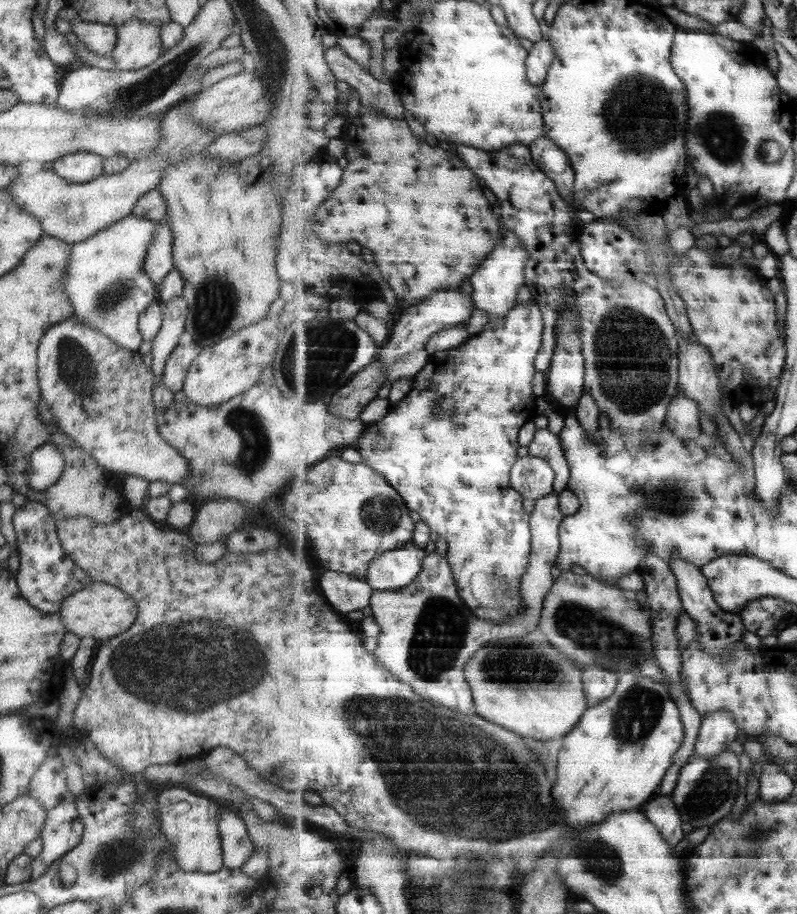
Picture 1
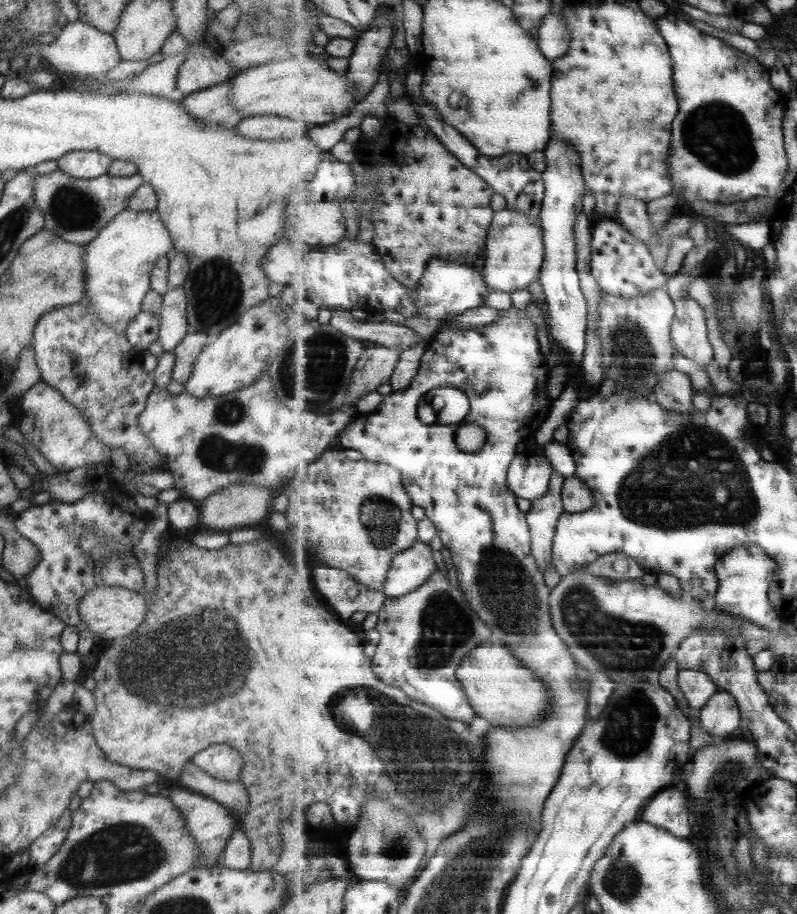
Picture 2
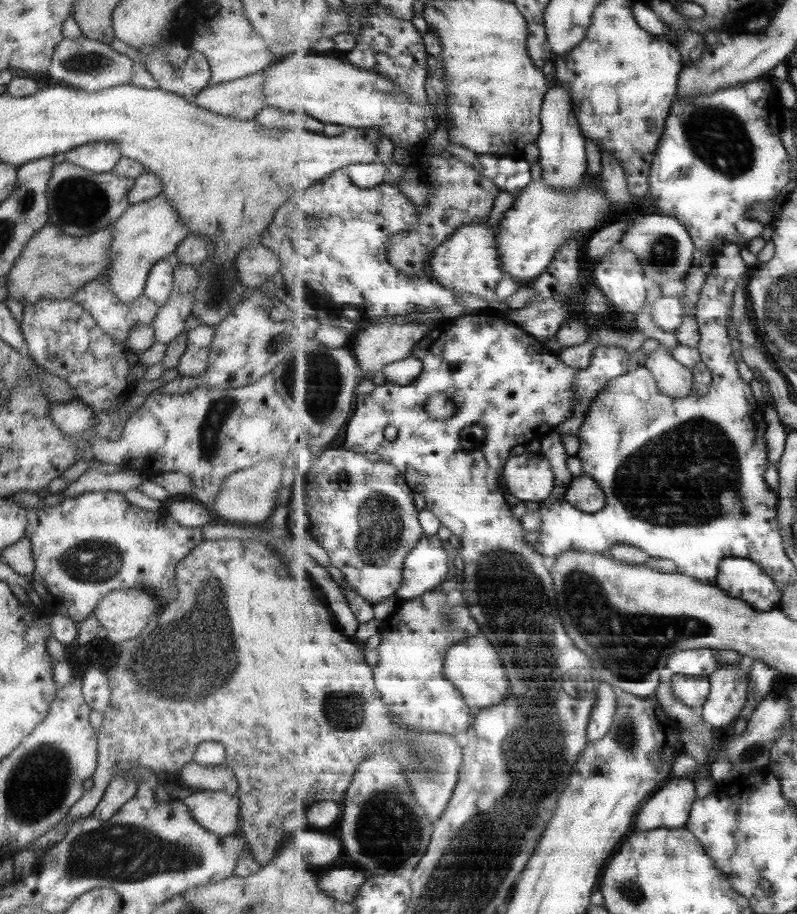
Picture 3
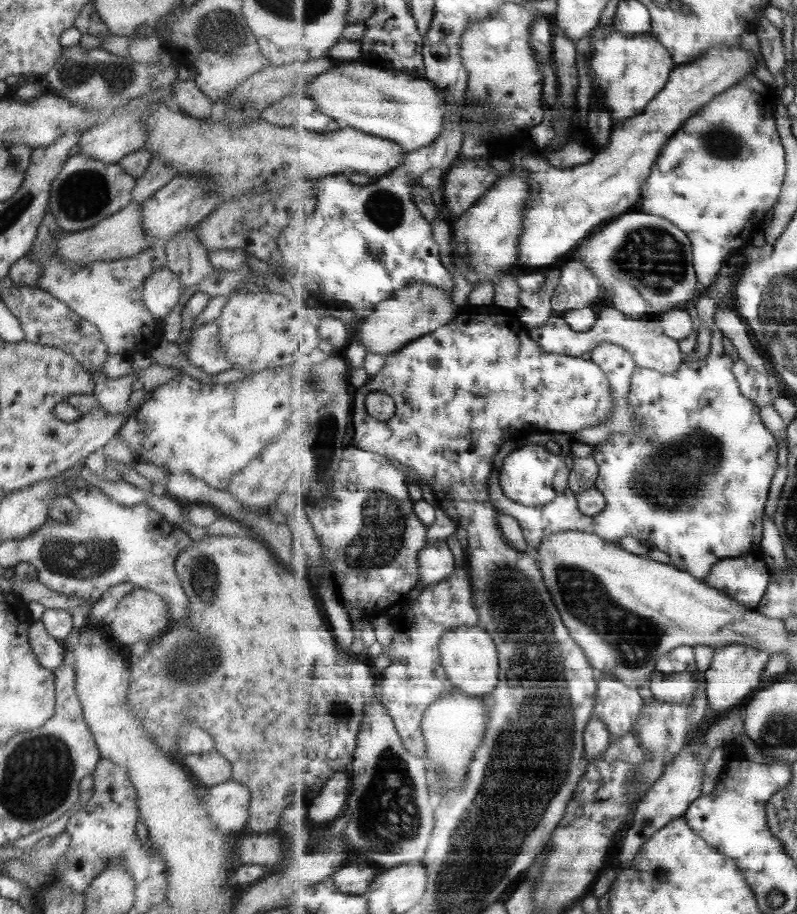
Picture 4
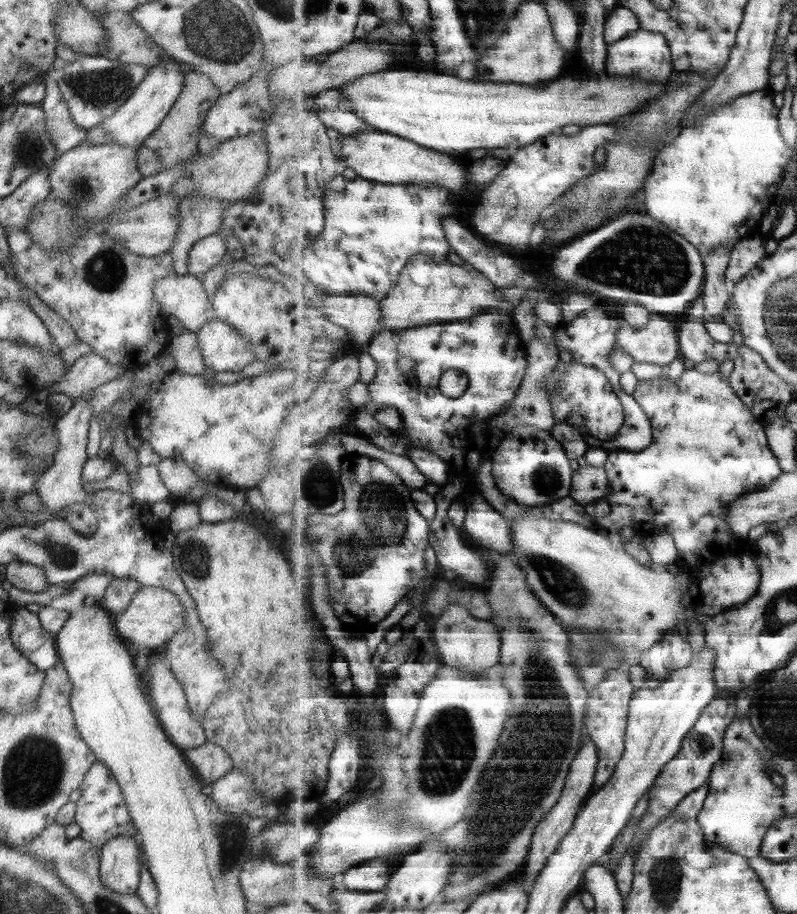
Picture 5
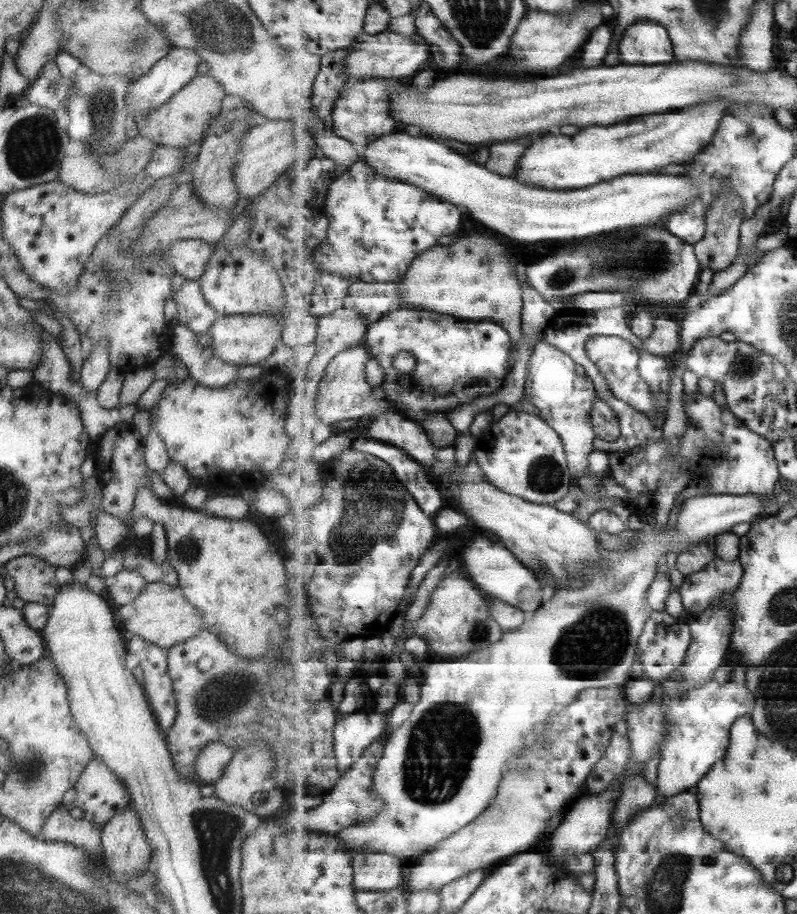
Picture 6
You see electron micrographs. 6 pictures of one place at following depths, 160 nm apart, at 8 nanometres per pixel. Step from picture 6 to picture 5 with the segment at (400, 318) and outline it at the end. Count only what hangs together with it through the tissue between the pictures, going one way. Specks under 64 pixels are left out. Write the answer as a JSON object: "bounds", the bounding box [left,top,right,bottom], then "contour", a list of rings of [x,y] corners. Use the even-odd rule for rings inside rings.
{"bounds":[354,311,528,498],"contour":[[[497,311],[443,324],[395,330],[381,329],[372,338],[366,351],[377,361],[378,373],[375,380],[368,385],[370,401],[363,408],[357,409],[355,413],[354,424],[359,428],[359,434],[367,436],[373,444],[377,444],[377,447],[401,456],[408,457],[408,452],[413,447],[430,450],[431,453],[448,462],[450,474],[459,474],[469,480],[471,486],[467,482],[461,484],[462,498],[470,493],[478,492],[474,478],[480,462],[488,457],[485,451],[488,431],[491,429],[488,420],[503,414],[509,408],[522,385],[528,367],[528,349],[523,344],[513,316]],[[400,356],[415,360],[416,378],[408,378],[401,374],[399,366],[397,366]],[[451,368],[461,370],[468,378],[467,389],[461,398],[447,398],[439,392],[439,378]],[[385,406],[394,406],[401,414],[404,424],[402,432],[394,432],[375,420],[377,410],[381,410]]]}

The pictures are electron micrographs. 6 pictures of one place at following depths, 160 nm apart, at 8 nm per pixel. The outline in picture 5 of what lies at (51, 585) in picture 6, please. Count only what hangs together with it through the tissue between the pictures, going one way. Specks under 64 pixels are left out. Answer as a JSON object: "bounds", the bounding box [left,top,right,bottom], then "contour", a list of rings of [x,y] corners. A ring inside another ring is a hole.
{"bounds":[5,561,49,592],"contour":[[[11,561],[5,566],[5,578],[15,588],[27,592],[43,592],[49,586],[43,569],[23,561]]]}

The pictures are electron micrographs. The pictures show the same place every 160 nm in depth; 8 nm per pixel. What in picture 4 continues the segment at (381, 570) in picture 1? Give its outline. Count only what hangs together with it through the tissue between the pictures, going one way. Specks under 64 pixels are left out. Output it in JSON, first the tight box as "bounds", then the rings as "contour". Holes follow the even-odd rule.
{"bounds":[418,539,457,590],"contour":[[[439,539],[432,545],[426,545],[422,550],[422,554],[420,554],[419,564],[422,577],[418,584],[423,585],[422,590],[425,590],[429,585],[449,579],[455,572],[455,568],[457,568],[457,564],[455,564],[455,556],[453,556],[453,552],[451,552],[451,548],[449,548],[449,544],[447,544],[445,539]]]}

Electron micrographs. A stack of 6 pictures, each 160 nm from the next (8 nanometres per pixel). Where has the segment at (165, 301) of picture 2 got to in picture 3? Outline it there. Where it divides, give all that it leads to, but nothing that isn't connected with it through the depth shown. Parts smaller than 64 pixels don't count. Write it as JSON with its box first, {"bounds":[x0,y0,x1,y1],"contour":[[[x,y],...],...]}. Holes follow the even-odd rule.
{"bounds":[152,266,198,343],"contour":[[[173,266],[173,286],[164,306],[158,308],[152,318],[154,340],[168,343],[183,328],[184,320],[192,312],[194,294],[198,285],[197,270],[194,266]]]}

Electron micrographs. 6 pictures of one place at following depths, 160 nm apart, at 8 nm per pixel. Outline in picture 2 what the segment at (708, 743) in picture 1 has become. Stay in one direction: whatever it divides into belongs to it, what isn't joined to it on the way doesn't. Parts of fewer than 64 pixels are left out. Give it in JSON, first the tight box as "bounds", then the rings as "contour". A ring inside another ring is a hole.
{"bounds":[699,689,742,739],"contour":[[[720,689],[701,709],[699,720],[714,739],[731,739],[741,726],[742,710],[734,694]]]}

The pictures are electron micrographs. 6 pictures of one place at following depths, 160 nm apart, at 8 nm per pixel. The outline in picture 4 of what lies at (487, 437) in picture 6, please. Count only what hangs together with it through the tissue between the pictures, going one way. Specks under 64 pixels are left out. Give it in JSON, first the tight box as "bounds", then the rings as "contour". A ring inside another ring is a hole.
{"bounds":[500,438,569,506],"contour":[[[527,438],[521,441],[517,448],[503,460],[500,469],[500,485],[507,498],[525,506],[543,506],[553,502],[559,494],[569,489],[569,464],[565,458],[552,454],[545,448],[543,438]]]}

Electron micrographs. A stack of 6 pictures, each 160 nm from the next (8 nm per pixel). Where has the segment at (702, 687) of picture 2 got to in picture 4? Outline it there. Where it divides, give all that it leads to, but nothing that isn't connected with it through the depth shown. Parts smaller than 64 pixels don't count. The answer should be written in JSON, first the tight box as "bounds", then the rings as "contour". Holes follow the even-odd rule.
{"bounds":[651,671,706,703],"contour":[[[656,671],[651,676],[652,696],[669,702],[690,703],[696,695],[697,684],[706,684],[705,678],[690,673],[664,674]]]}

